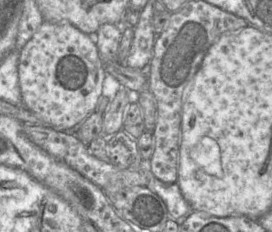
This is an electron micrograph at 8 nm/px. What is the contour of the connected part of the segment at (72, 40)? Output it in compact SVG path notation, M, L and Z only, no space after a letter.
M44 21L22 48L18 62L22 105L35 113L43 125L63 132L72 132L96 110L103 93L106 71L93 36L80 31L68 22Z

